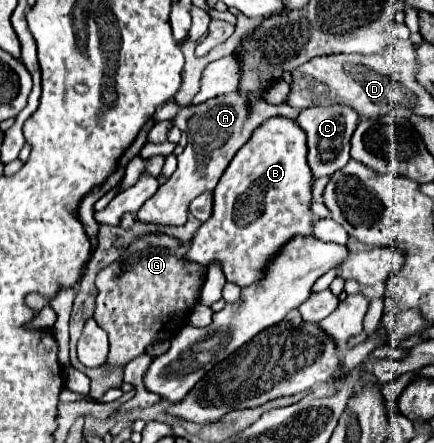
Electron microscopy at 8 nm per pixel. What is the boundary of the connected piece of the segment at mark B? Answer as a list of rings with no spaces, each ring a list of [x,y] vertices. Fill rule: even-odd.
[[[275,116],[269,118],[251,140],[235,154],[235,158],[229,162],[227,170],[223,172],[223,178],[219,180],[215,194],[215,206],[213,216],[201,224],[201,228],[195,232],[189,250],[185,252],[187,262],[201,264],[205,270],[217,262],[227,278],[227,282],[233,282],[241,288],[251,286],[265,278],[265,270],[271,264],[271,260],[281,252],[281,248],[295,236],[311,236],[315,228],[315,220],[311,214],[311,186],[313,176],[311,168],[307,166],[307,140],[303,130],[299,130],[295,120]]]

